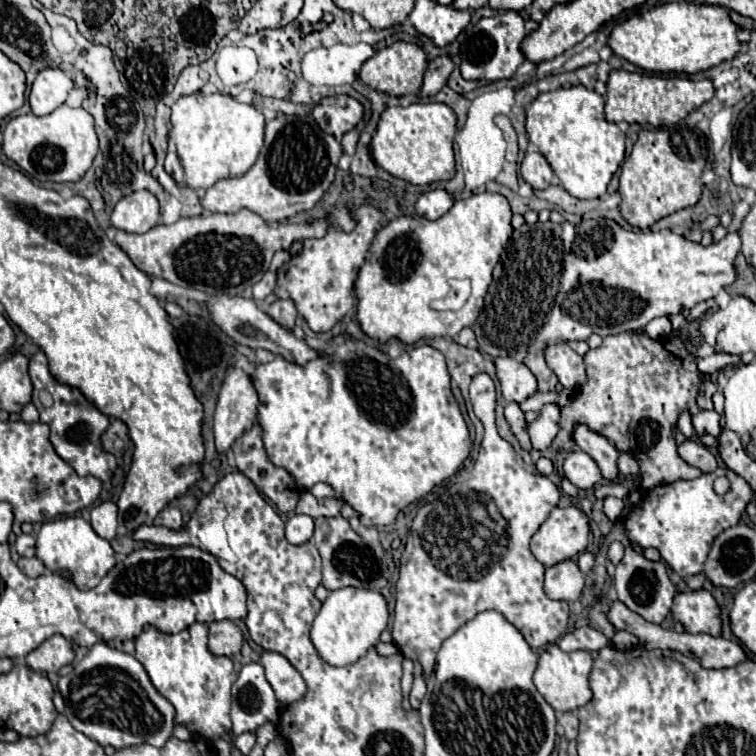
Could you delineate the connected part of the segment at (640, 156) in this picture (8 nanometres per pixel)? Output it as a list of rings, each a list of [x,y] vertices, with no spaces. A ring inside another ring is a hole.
[[[685,127],[683,133],[683,143],[689,149],[691,157],[697,159],[681,159],[673,147],[671,147],[671,135],[667,129],[643,129],[639,133],[637,143],[633,145],[633,151],[629,159],[621,167],[621,177],[619,177],[619,193],[621,193],[621,215],[639,229],[647,229],[659,219],[697,205],[701,197],[701,173],[705,167],[705,159],[709,153],[707,147],[707,137],[701,129],[697,127]],[[625,187],[625,193],[623,193]]]

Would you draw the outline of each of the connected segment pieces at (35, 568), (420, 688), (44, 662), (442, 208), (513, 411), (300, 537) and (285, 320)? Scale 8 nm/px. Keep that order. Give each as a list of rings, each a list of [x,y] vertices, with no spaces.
[[[21,557],[21,559],[17,561],[17,565],[19,565],[19,569],[21,569],[25,575],[29,575],[29,577],[37,577],[37,575],[43,575],[43,573],[45,573],[45,565],[43,565],[43,561],[37,559],[37,557],[33,557],[33,559]]]
[[[419,677],[419,679],[415,679],[413,689],[411,689],[411,693],[409,693],[409,701],[411,701],[411,707],[413,707],[413,709],[419,709],[419,703],[421,703],[421,699],[423,699],[423,695],[425,695],[425,681]]]
[[[53,635],[47,641],[43,641],[35,651],[31,651],[25,657],[25,663],[29,669],[45,675],[55,675],[63,665],[71,663],[75,659],[75,649],[63,635]]]
[[[433,189],[417,199],[415,211],[429,221],[437,221],[453,207],[453,203],[453,197],[445,189]]]
[[[507,403],[505,405],[505,419],[513,431],[513,435],[517,437],[517,441],[521,443],[521,447],[525,451],[531,451],[531,441],[529,441],[529,431],[527,431],[527,421],[525,421],[525,413],[521,411],[521,407],[517,403]]]
[[[291,515],[285,525],[285,537],[291,545],[305,545],[313,537],[313,519],[309,515]]]
[[[287,299],[287,301],[275,301],[271,307],[269,307],[269,311],[267,311],[279,325],[283,325],[283,327],[287,327],[287,329],[295,329],[295,325],[297,325],[297,307],[295,307],[295,303],[291,303],[291,299]]]

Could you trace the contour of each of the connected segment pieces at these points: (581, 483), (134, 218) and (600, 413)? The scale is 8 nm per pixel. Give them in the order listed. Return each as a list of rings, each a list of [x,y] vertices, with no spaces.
[[[585,451],[571,453],[563,463],[563,473],[579,489],[591,489],[603,479],[599,465]]]
[[[137,191],[123,197],[111,213],[111,225],[127,233],[147,233],[157,223],[159,203],[149,191]]]
[[[631,331],[623,335],[609,335],[603,339],[601,347],[589,349],[585,353],[587,363],[587,385],[575,389],[571,405],[561,409],[561,431],[555,437],[551,449],[559,449],[563,443],[571,439],[571,431],[575,423],[587,423],[593,431],[605,435],[609,441],[615,443],[619,451],[631,451],[635,459],[639,461],[639,467],[643,471],[643,487],[649,491],[655,487],[655,483],[673,483],[677,479],[695,479],[703,473],[697,467],[687,465],[679,453],[675,443],[675,429],[677,429],[677,417],[683,409],[689,409],[691,413],[697,413],[699,407],[695,403],[699,385],[703,381],[697,365],[695,365],[697,349],[689,343],[687,335],[681,333],[673,339],[649,339],[645,333],[635,335]]]

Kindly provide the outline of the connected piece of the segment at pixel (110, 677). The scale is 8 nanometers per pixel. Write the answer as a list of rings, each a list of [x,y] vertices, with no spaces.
[[[97,643],[95,647],[91,647],[91,651],[87,651],[85,657],[75,665],[75,671],[67,677],[61,677],[59,689],[65,699],[63,715],[69,719],[69,723],[77,731],[83,731],[87,737],[101,743],[103,747],[113,745],[115,749],[123,749],[141,743],[165,747],[165,743],[173,737],[175,707],[153,687],[145,667],[133,655],[111,649],[107,647],[107,643]]]

